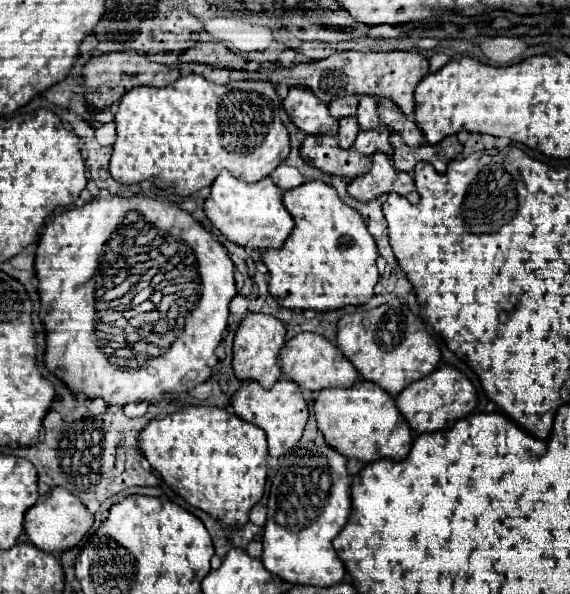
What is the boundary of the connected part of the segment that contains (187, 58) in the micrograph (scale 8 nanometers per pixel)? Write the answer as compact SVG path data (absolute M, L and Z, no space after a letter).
M196 42L178 56L176 64L184 62L198 62L228 70L242 70L246 66L244 56L240 52L230 52L222 42Z

